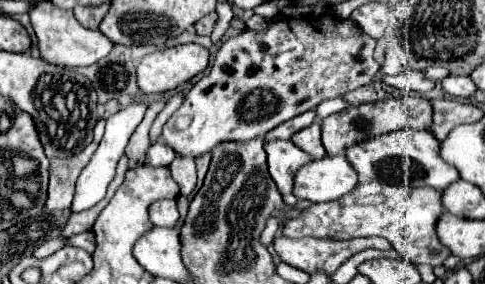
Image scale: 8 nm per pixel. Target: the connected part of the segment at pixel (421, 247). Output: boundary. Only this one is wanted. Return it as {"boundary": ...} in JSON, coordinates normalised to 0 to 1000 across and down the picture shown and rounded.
{"boundary":[[[757,641],[736,648],[728,669],[732,697],[757,690],[790,690],[777,718],[732,718],[724,739],[707,739],[699,711],[666,711],[641,718],[616,761],[588,775],[584,824],[600,838],[687,838],[687,845],[724,845],[724,838],[753,838],[753,831],[786,831],[806,852],[806,866],[839,915],[860,930],[909,937],[913,915],[930,894],[913,859],[901,845],[897,782],[913,754],[909,725],[909,676],[893,662],[827,662],[786,641]]]}

